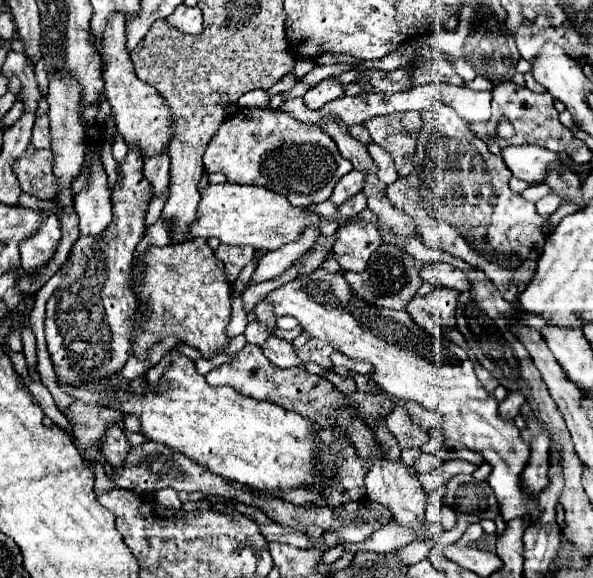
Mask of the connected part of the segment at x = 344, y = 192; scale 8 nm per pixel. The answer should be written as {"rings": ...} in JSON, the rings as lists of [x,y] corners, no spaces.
{"rings":[[[351,171],[351,173],[343,175],[339,179],[339,183],[335,185],[333,195],[329,197],[329,201],[333,201],[335,205],[345,203],[347,199],[351,199],[353,195],[357,195],[363,189],[363,183],[365,183],[365,175],[359,173],[359,171]]]}

